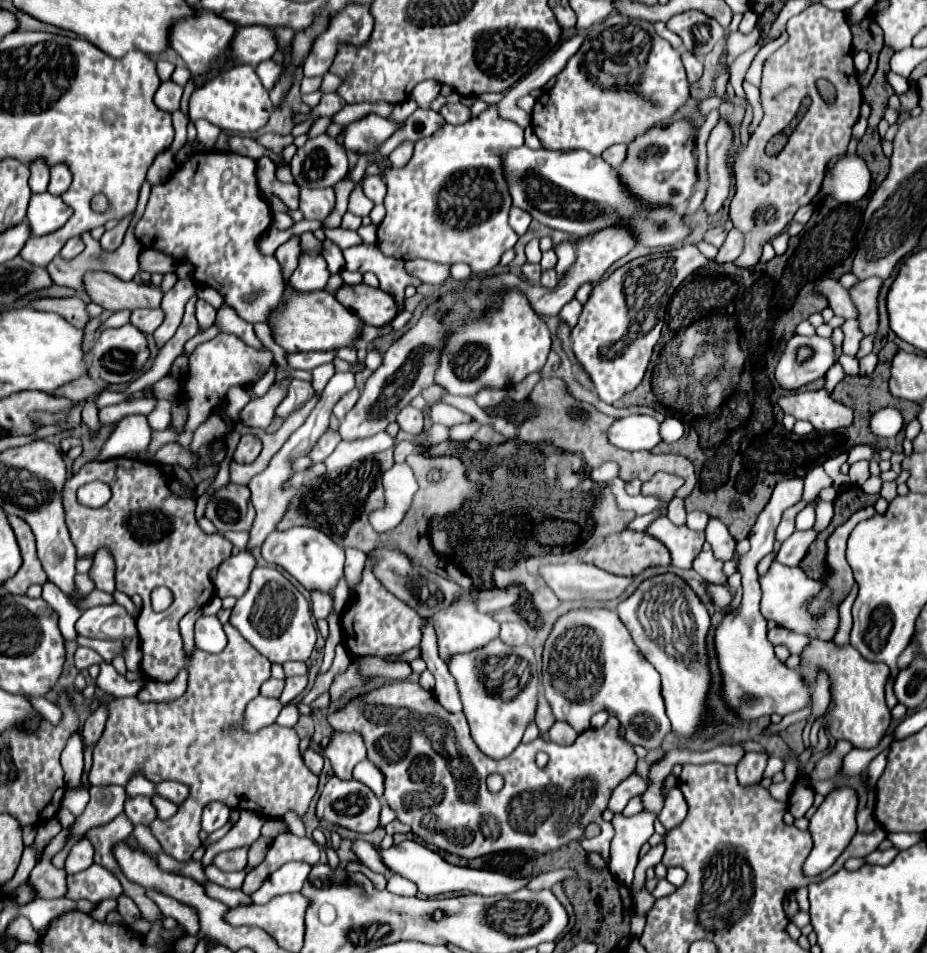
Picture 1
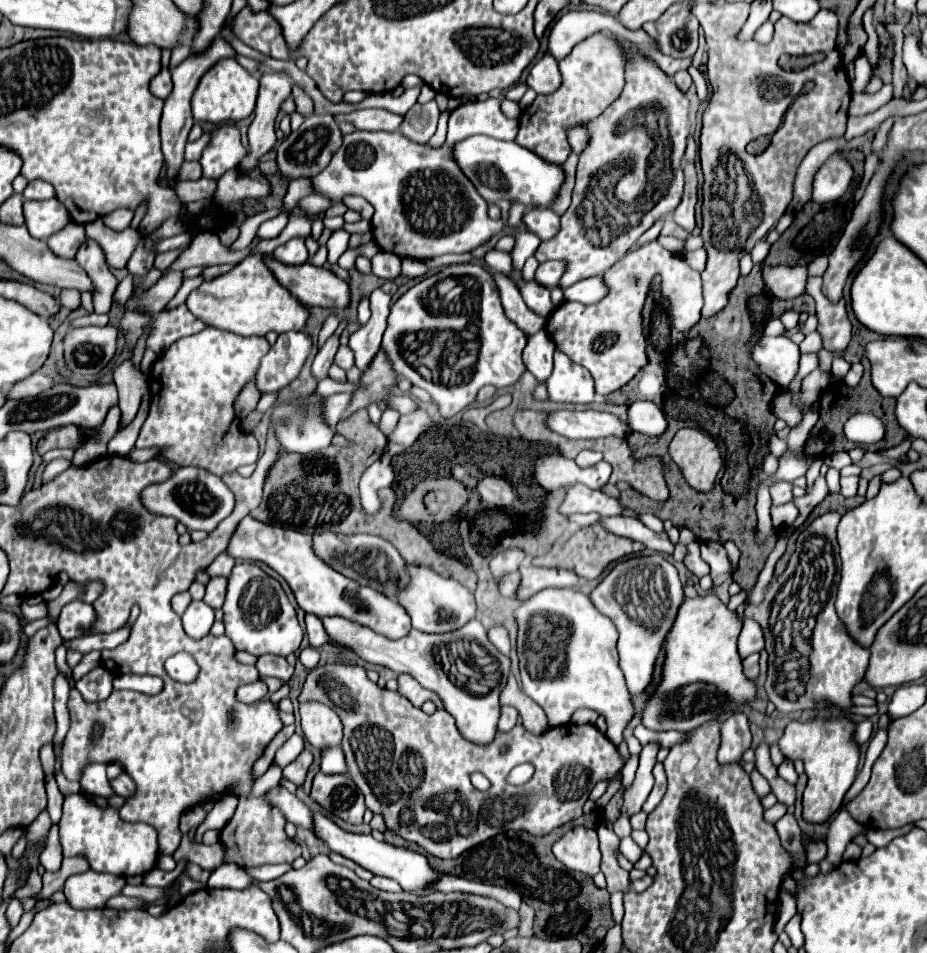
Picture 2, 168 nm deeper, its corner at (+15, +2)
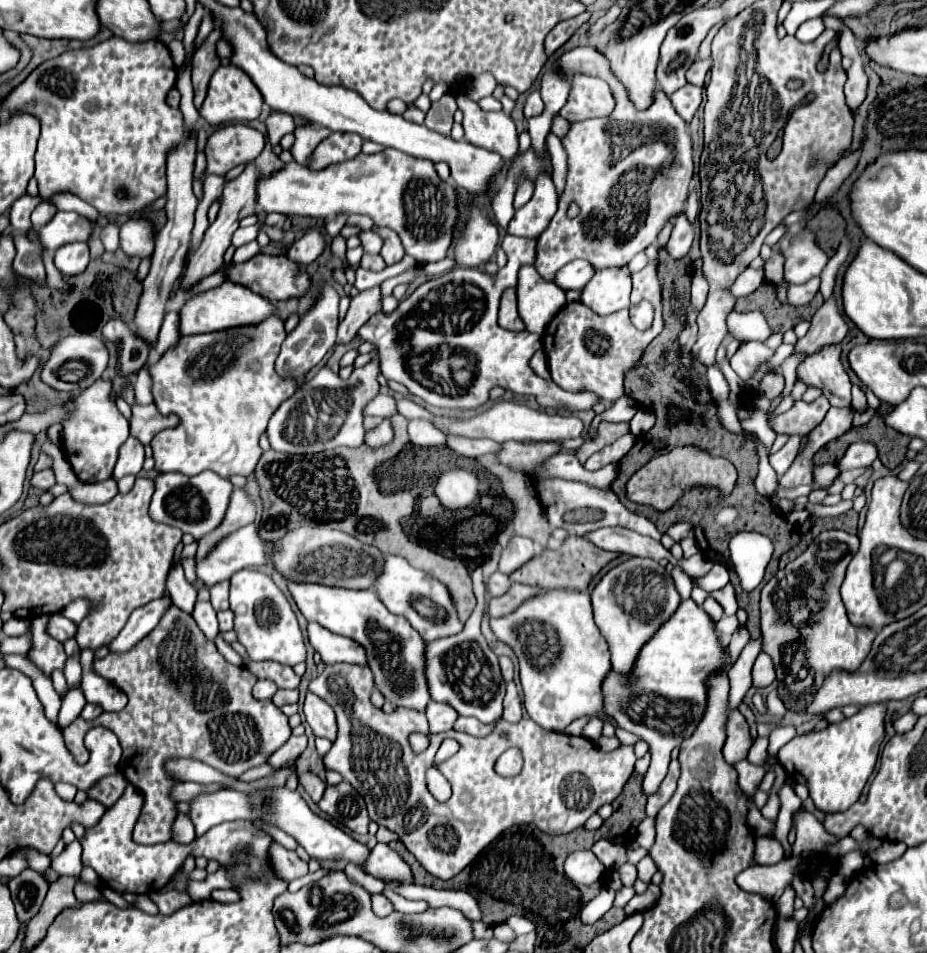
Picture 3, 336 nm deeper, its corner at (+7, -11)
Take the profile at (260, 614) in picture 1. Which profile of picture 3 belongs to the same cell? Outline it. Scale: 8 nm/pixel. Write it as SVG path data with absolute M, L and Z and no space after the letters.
M241 569L231 577L231 611L235 613L235 633L245 647L251 661L279 661L283 665L297 665L307 659L305 639L301 635L297 617L283 595L283 591L261 571Z

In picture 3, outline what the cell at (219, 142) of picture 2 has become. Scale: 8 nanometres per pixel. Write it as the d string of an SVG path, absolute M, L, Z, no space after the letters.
M243 123L219 127L207 141L207 175L225 175L237 165L257 159L265 147L265 137Z

